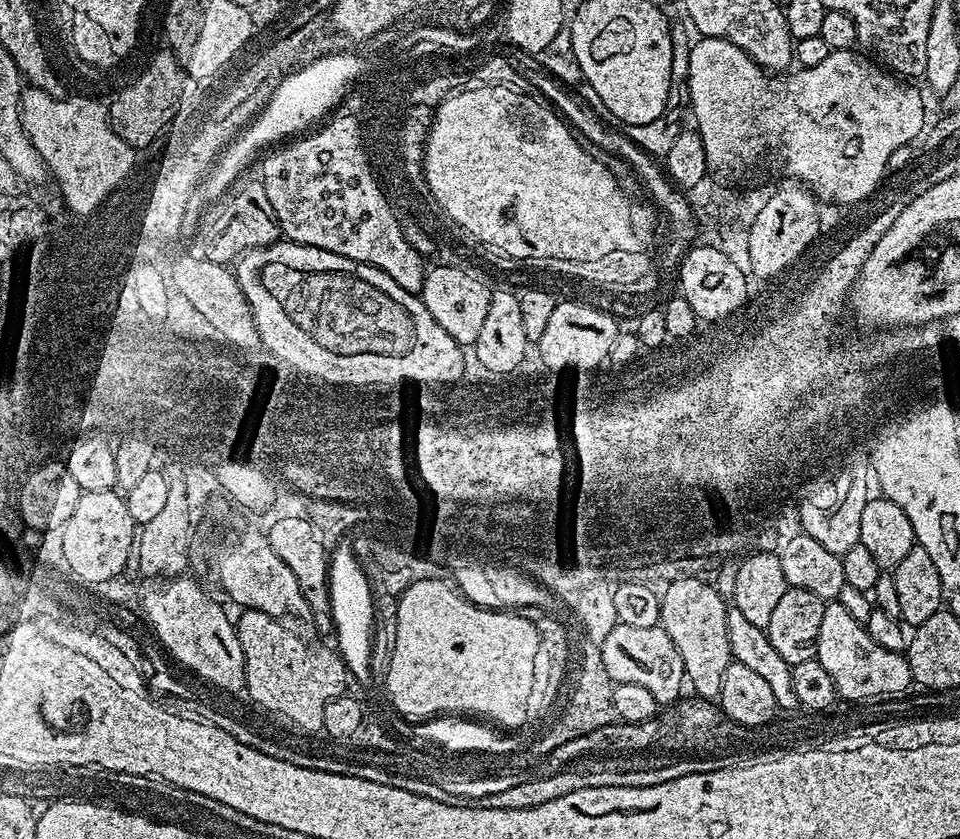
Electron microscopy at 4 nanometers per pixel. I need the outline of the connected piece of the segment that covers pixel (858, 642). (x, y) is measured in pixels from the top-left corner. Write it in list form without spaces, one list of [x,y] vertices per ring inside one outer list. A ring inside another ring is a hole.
[[[828,602],[824,605],[814,659],[822,662],[830,678],[834,678],[836,694],[841,701],[896,696],[914,684],[907,655],[904,652],[886,650],[886,646],[878,646],[878,642],[870,638],[867,627],[850,618],[846,606],[838,602]]]

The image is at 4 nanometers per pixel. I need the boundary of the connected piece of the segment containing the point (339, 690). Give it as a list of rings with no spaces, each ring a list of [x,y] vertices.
[[[256,609],[244,610],[239,613],[240,620],[235,621],[238,642],[242,642],[244,655],[244,688],[248,696],[257,704],[257,709],[265,713],[277,712],[290,716],[289,725],[302,728],[305,733],[319,733],[324,726],[326,706],[334,698],[345,695],[350,675],[344,660],[335,647],[311,648],[300,636],[295,636],[286,623],[277,617],[260,613]]]

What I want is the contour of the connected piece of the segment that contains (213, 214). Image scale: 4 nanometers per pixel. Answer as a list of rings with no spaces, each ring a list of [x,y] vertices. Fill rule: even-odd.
[[[239,179],[224,196],[204,211],[198,238],[205,251],[205,260],[231,265],[244,253],[255,248],[265,248],[281,239],[280,223],[274,214],[274,206],[270,206],[270,198],[266,198],[263,179],[248,179]]]

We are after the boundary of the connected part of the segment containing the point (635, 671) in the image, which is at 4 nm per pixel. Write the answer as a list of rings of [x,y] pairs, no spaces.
[[[617,623],[599,645],[602,662],[606,662],[606,674],[610,674],[615,683],[634,682],[650,690],[660,706],[674,704],[681,699],[680,687],[686,684],[682,658],[678,654],[678,646],[674,646],[664,628],[645,626],[642,630],[638,626]]]

